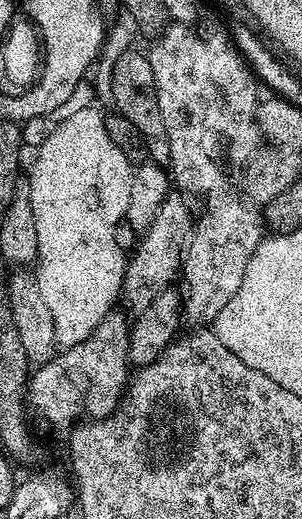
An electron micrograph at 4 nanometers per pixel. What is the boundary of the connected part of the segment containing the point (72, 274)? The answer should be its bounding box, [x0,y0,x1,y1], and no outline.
[26,105,134,348]

